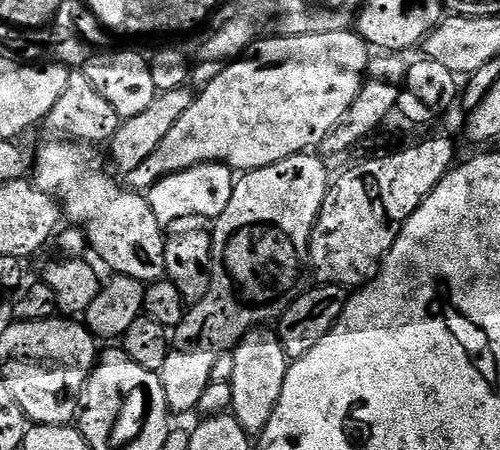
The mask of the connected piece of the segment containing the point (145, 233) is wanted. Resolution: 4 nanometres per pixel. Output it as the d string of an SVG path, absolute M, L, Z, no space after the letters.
M46 141L38 151L38 160L32 163L32 182L44 193L58 200L65 218L71 224L81 225L88 232L88 243L108 266L111 272L138 279L144 285L157 283L167 278L166 274L166 235L163 224L158 222L156 213L152 213L150 200L145 194L134 189L113 183L102 172L102 159L93 146L69 141Z

